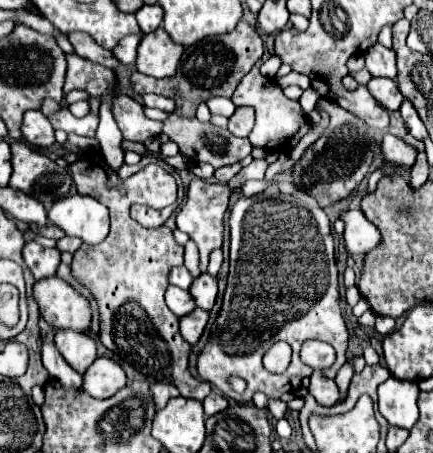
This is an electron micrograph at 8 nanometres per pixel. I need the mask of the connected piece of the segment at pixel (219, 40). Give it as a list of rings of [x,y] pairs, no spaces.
[[[243,20],[229,34],[211,36],[193,46],[187,46],[181,56],[177,74],[167,78],[169,90],[173,90],[177,96],[177,98],[171,98],[175,102],[175,114],[195,116],[195,110],[201,102],[205,102],[213,96],[229,98],[235,92],[235,88],[239,86],[241,78],[251,70],[251,66],[261,56],[263,56],[263,40],[257,34],[257,30]]]

